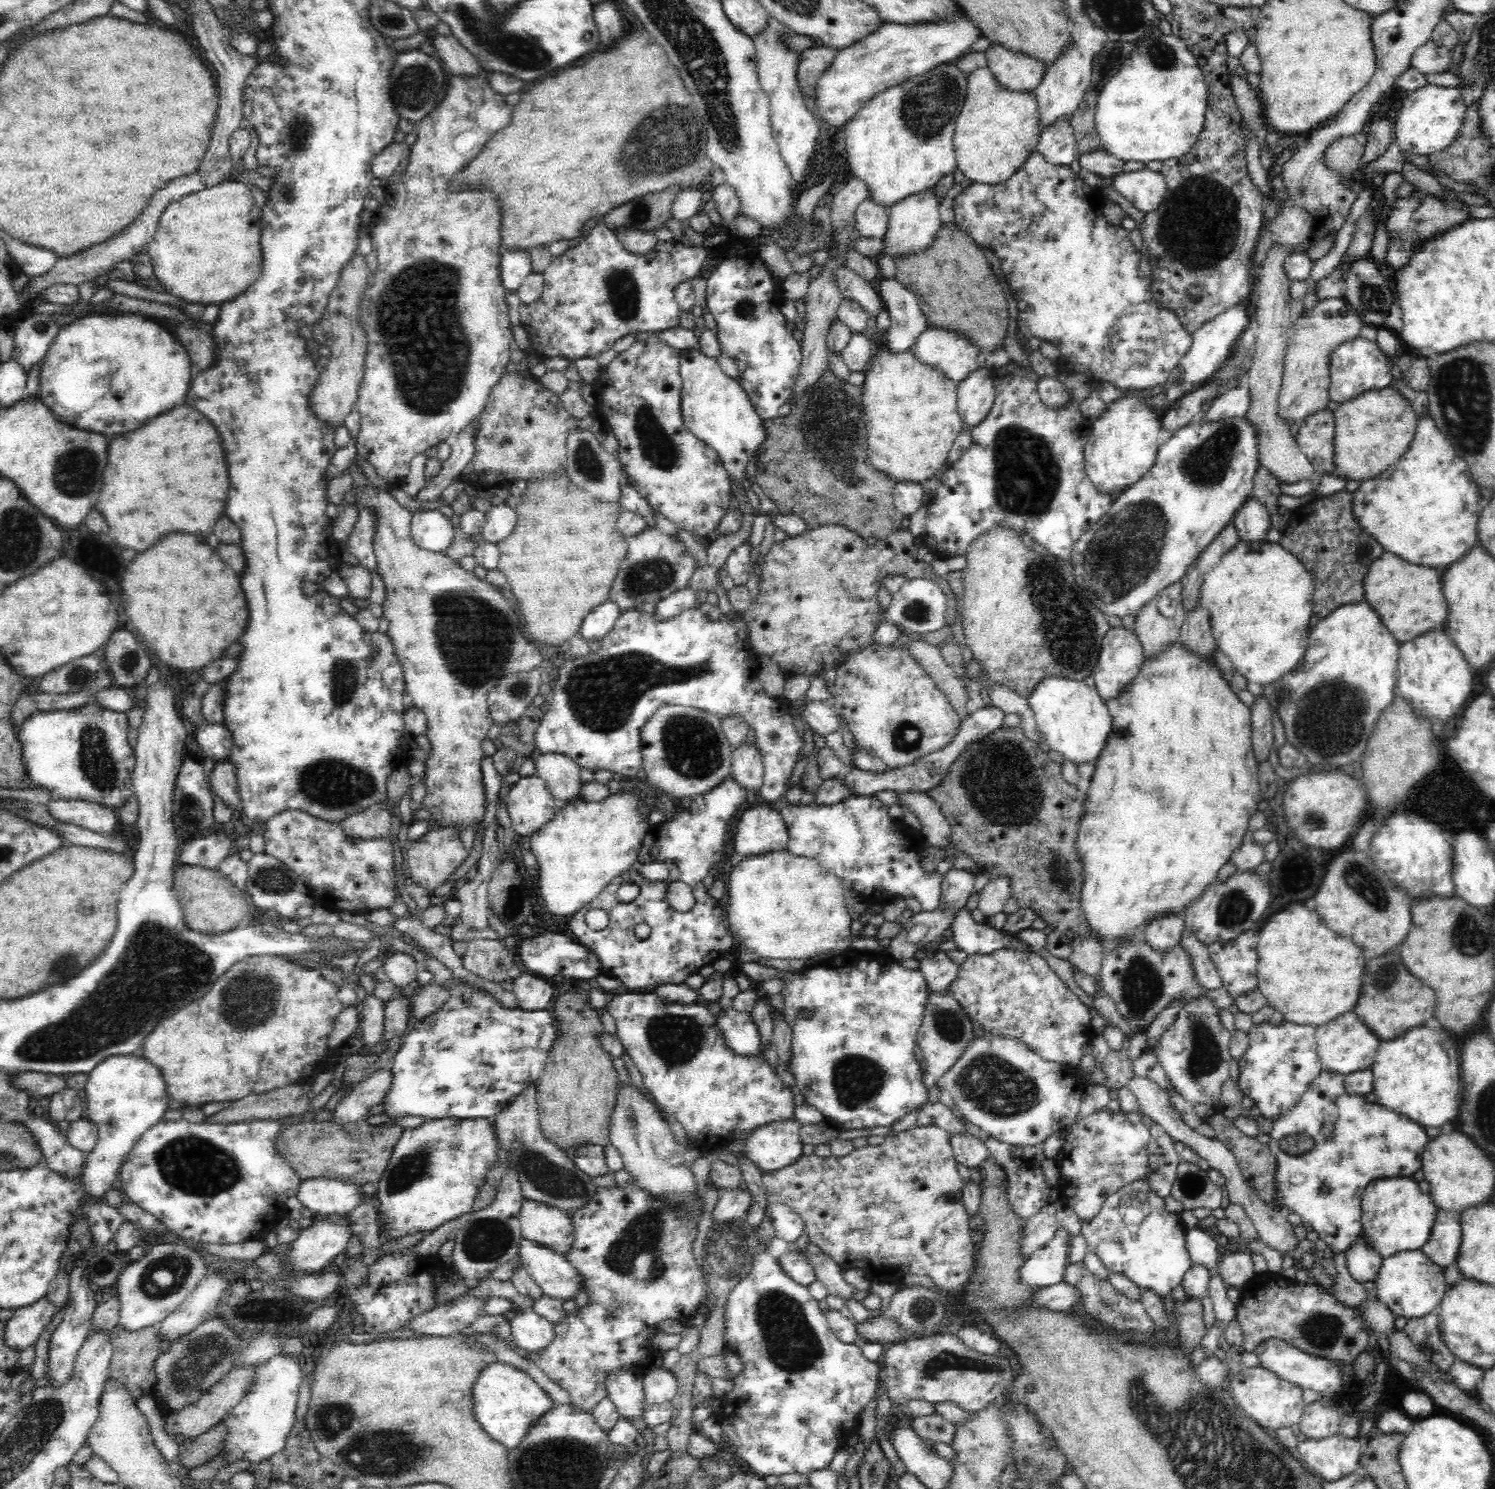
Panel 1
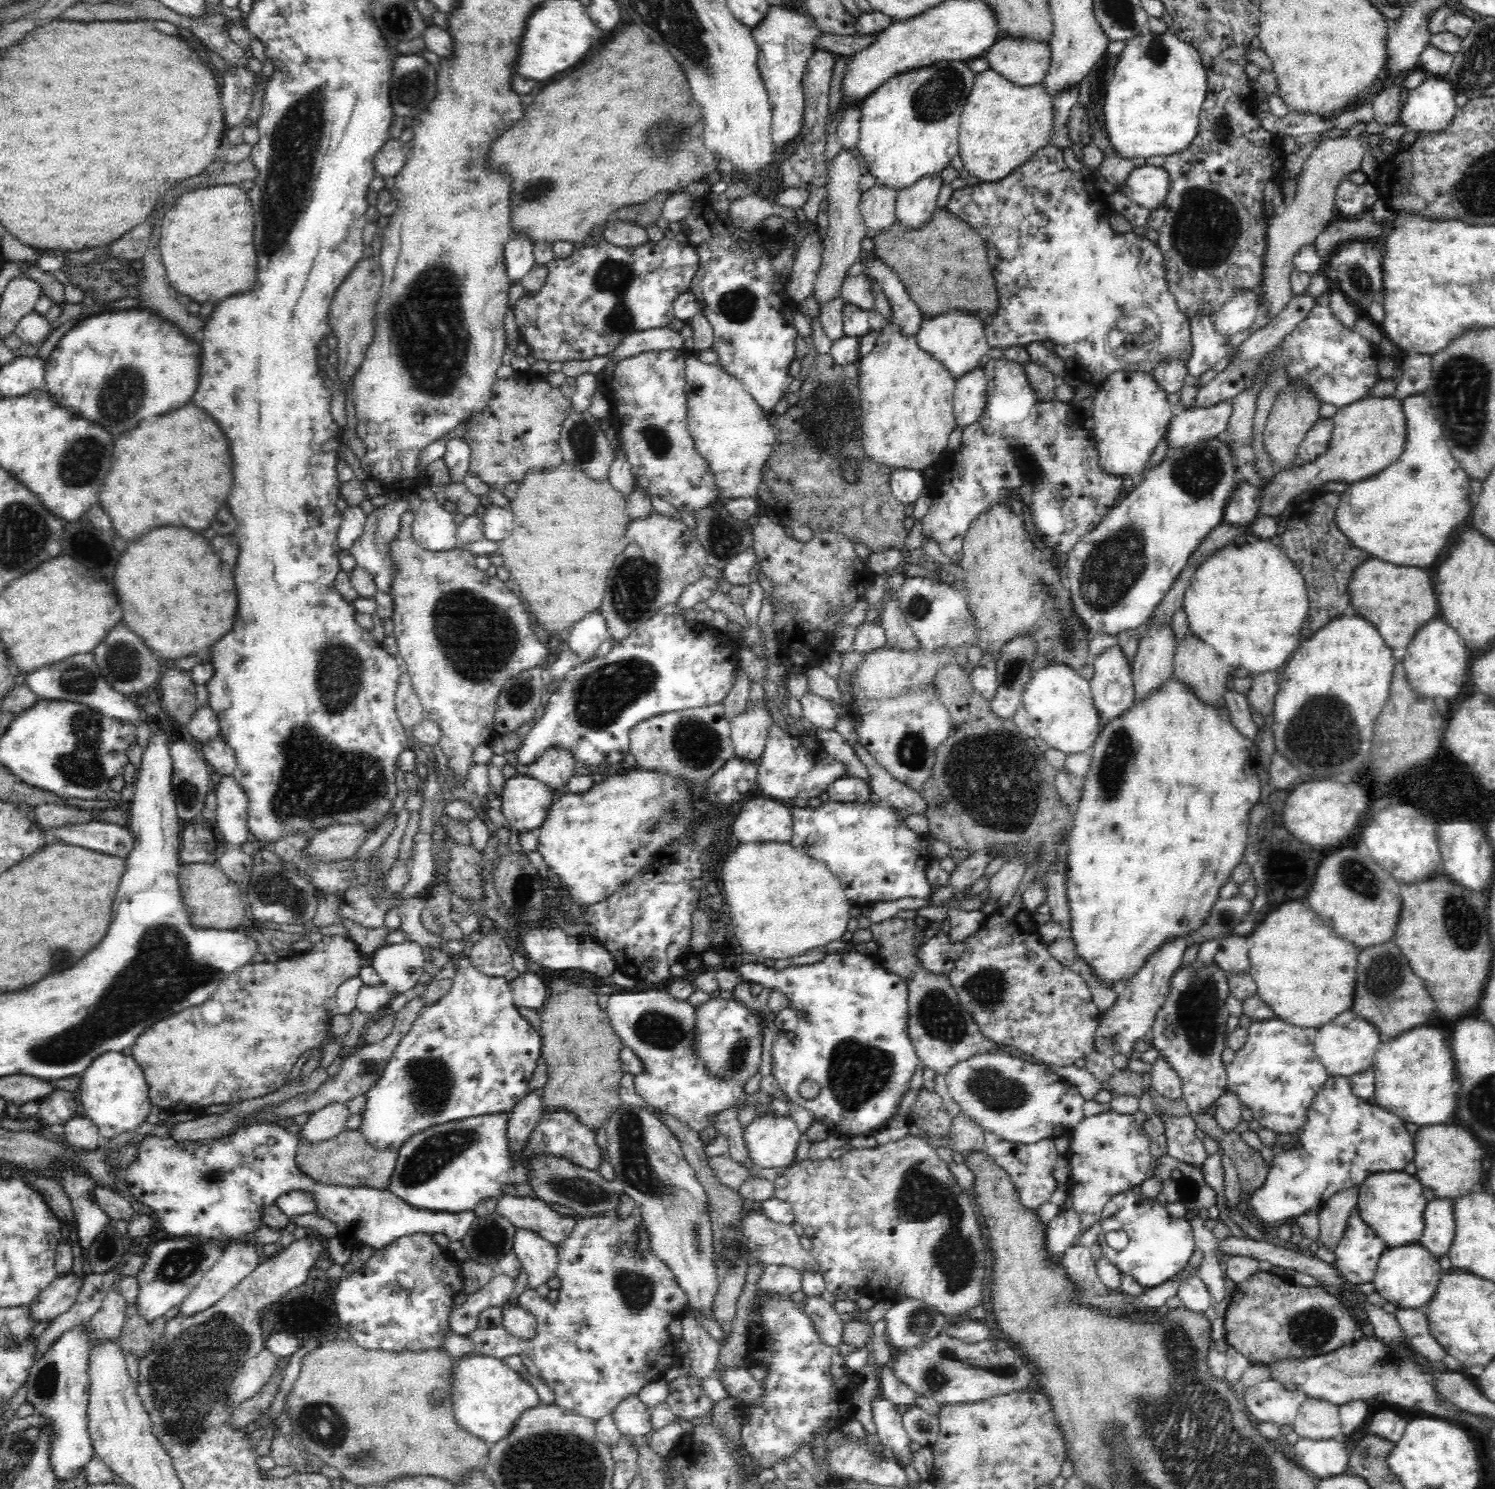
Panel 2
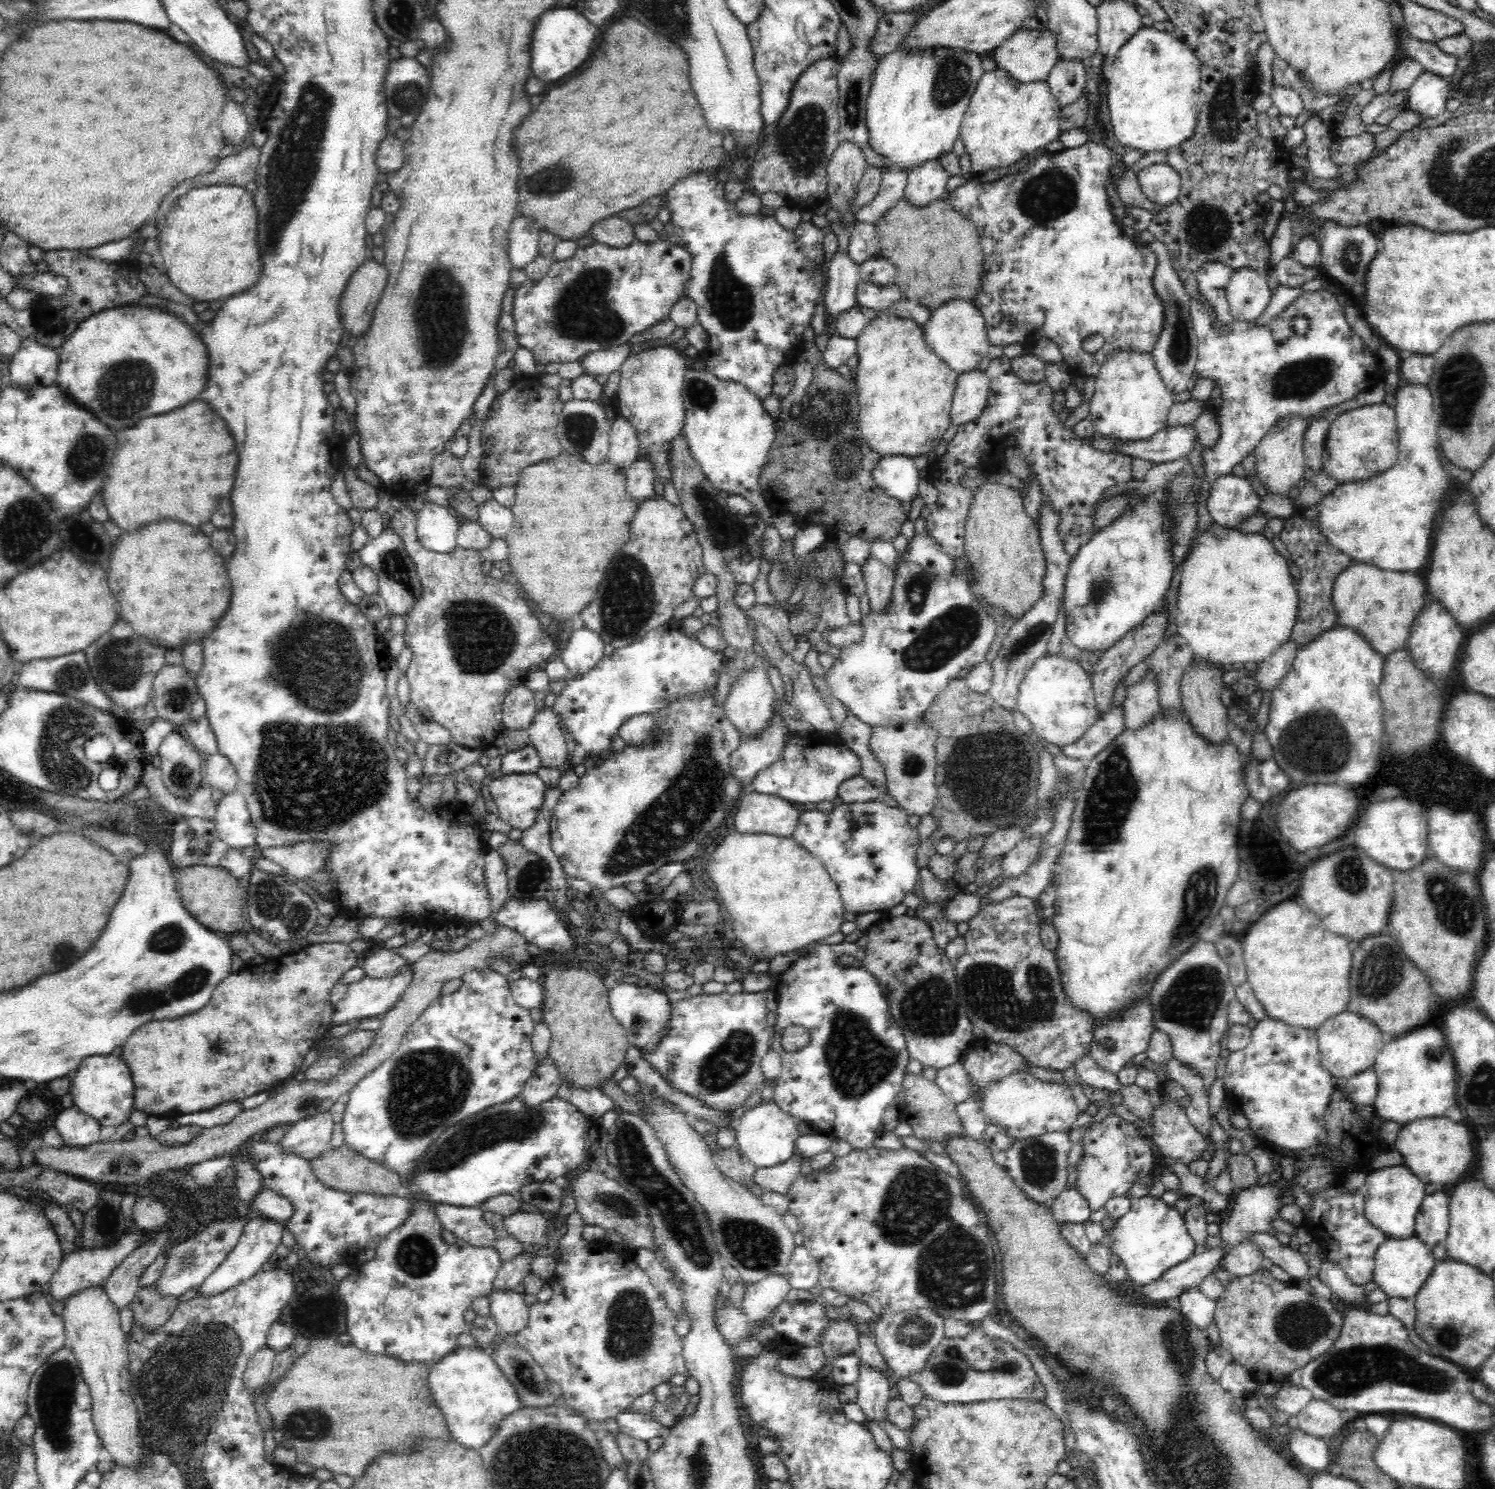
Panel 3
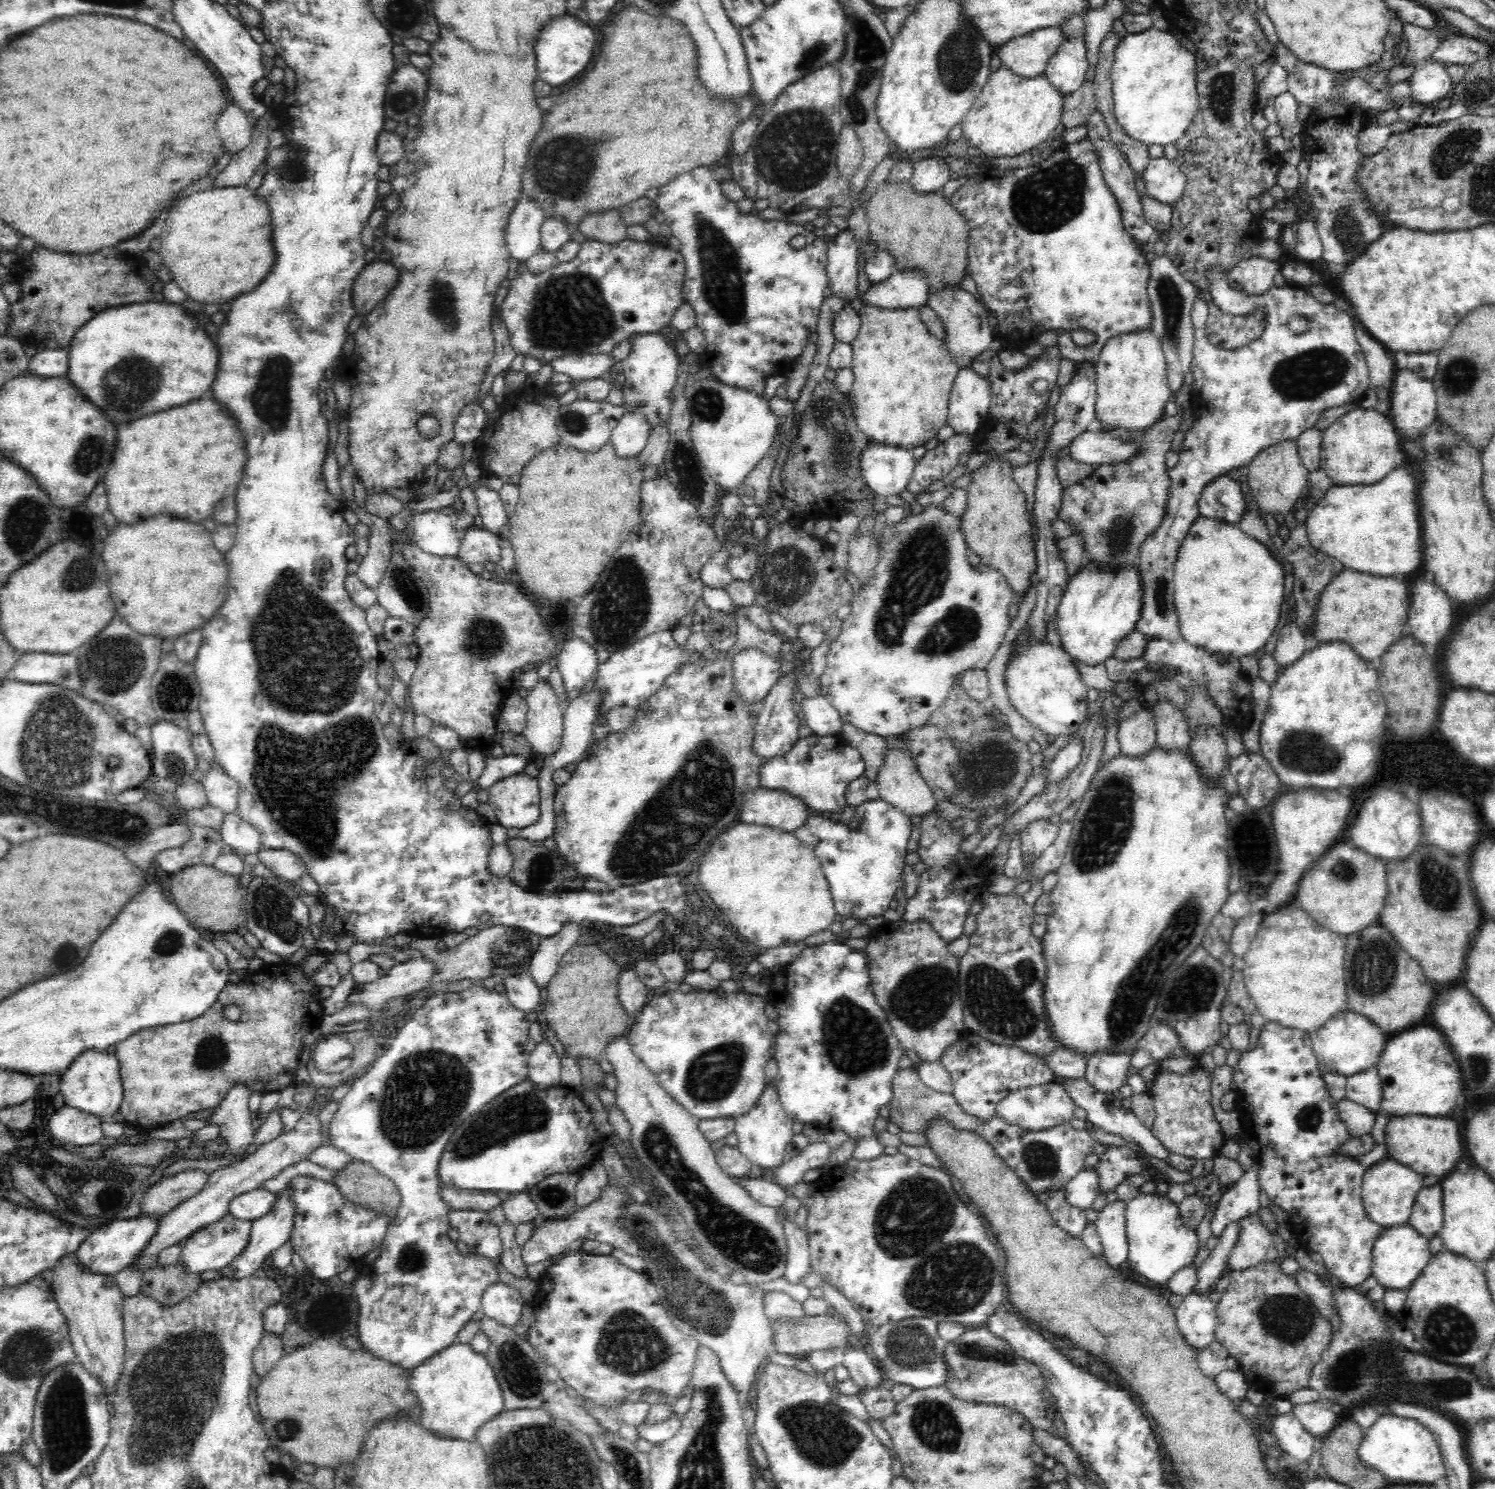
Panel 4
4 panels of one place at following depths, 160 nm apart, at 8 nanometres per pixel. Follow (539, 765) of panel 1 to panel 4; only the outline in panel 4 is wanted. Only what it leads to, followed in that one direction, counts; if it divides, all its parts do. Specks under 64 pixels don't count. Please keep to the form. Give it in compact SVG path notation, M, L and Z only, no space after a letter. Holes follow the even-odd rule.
M538 676L529 685L526 697L526 725L525 730L522 732L524 738L530 743L533 752L538 754L551 755L556 752L560 746L561 736L563 734L563 720L565 705L558 699L558 695L554 692L550 683Z

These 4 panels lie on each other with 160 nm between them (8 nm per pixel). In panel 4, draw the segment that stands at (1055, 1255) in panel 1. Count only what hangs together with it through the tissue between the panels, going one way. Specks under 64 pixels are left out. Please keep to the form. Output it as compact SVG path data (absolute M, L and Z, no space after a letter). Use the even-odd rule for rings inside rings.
M1095 1166L1083 1167L1070 1182L1066 1184L1066 1201L1070 1205L1088 1210L1092 1207L1100 1192L1099 1176Z

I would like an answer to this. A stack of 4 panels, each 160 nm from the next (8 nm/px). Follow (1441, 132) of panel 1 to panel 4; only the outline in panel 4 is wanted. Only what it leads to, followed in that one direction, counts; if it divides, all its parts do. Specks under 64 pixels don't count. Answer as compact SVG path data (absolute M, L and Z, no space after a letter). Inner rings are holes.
M1429 60L1422 67L1417 67L1412 73L1411 86L1412 104L1436 105L1442 98L1447 98L1454 92L1454 82L1447 65L1439 60Z

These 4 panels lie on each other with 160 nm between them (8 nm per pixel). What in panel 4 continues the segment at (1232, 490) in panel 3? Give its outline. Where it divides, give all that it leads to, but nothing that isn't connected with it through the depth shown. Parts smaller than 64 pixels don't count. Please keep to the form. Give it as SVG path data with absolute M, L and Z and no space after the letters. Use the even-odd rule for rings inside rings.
M1227 475L1210 480L1200 492L1198 502L1200 517L1218 519L1222 522L1237 524L1243 516L1244 495L1235 478Z

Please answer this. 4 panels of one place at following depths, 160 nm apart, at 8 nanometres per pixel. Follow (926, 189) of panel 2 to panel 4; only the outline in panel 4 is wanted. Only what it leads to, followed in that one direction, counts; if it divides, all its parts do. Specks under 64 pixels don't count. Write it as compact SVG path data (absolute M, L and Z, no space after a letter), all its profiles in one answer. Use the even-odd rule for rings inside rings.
M932 154L932 156L914 163L911 185L916 192L934 192L942 189L943 185L950 180L950 172L945 158Z

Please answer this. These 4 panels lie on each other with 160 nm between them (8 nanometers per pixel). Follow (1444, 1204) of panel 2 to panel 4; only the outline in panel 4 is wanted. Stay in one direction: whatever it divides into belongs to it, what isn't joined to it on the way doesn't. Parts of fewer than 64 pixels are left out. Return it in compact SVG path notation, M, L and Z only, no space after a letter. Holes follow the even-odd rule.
M1439 1182L1422 1188L1416 1195L1409 1225L1426 1239L1437 1236L1443 1222L1442 1204L1442 1190Z

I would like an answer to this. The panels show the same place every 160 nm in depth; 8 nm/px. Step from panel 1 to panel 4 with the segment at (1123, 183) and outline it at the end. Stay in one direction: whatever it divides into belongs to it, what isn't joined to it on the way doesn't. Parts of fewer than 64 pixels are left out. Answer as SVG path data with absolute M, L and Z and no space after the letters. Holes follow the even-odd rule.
M1163 157L1150 160L1143 181L1150 197L1170 205L1182 196L1186 177L1176 162Z

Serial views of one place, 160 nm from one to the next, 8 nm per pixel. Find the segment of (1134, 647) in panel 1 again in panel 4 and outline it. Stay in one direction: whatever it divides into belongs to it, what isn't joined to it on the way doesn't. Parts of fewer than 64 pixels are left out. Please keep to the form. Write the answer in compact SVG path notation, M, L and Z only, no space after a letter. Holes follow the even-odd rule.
M1079 736L1058 751L1048 766L1046 784L1062 782L1070 773L1073 773L1081 761L1082 749L1083 742Z

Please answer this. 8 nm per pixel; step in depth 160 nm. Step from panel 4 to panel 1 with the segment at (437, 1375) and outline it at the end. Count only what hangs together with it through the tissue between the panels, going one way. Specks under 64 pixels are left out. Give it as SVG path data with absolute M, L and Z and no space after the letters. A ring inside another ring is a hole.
M498 1360L488 1364L472 1384L472 1413L476 1421L505 1449L516 1447L528 1431L528 1424L553 1406L552 1399L526 1372Z

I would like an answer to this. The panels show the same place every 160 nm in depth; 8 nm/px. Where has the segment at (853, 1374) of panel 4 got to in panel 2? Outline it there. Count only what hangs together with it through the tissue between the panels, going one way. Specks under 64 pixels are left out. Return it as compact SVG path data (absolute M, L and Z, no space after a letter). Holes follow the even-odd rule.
M877 1391L870 1400L870 1411L872 1411L875 1434L878 1435L880 1442L900 1458L902 1466L908 1466L910 1462L908 1458L912 1452L908 1447L910 1439L902 1425L901 1410Z

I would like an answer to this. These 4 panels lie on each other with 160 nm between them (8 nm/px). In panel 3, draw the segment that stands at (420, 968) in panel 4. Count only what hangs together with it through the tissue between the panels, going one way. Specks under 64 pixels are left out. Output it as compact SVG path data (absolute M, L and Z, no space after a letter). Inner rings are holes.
M407 965L404 966L404 968L400 968L400 971L396 972L394 976L388 976L387 978L372 978L365 976L362 980L358 980L358 982L348 984L345 995L332 1006L335 1008L335 1012L332 1012L332 1027L340 1026L348 1022L354 1023L361 1018L381 1017L386 1011L389 1011L394 1006L394 1003L404 994L405 988L408 988L412 979L413 965Z

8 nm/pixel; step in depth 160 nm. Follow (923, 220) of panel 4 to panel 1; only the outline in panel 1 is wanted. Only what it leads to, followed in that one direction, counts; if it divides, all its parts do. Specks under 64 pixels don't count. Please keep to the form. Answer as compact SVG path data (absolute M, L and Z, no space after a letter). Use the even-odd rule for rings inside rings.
M954 221L940 225L934 241L924 251L892 256L894 278L917 297L930 327L959 332L982 352L992 352L1002 346L1008 328L1004 290L970 234Z

